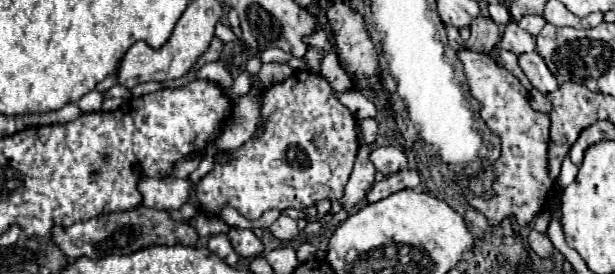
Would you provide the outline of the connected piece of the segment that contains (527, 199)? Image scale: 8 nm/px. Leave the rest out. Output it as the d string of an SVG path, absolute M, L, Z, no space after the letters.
M460 49L458 59L464 65L470 93L482 103L482 119L486 121L488 129L502 141L502 155L494 163L496 197L482 199L470 191L464 195L472 207L486 215L490 225L498 225L504 217L514 217L520 227L526 227L536 217L536 213L540 213L550 203L556 187L556 183L548 177L550 117L530 107L528 91L522 87L522 83L502 65L498 65L490 55Z

